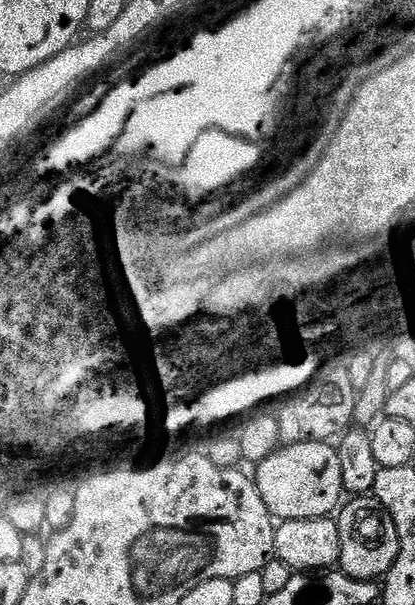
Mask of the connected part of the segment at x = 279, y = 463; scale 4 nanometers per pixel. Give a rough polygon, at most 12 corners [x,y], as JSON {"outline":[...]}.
{"outline":[[283,445],[255,484],[279,521],[328,518],[345,495],[336,448]]}

